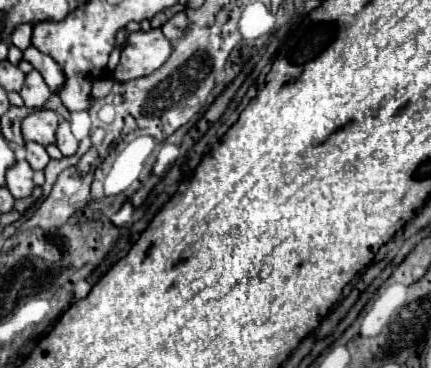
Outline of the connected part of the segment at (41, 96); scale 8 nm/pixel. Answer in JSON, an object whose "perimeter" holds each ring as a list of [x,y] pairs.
{"perimeter":[[[32,70],[30,74],[26,74],[24,86],[20,90],[20,96],[24,100],[24,104],[28,108],[42,108],[44,102],[50,98],[50,88],[46,86],[42,74],[38,70]]]}

